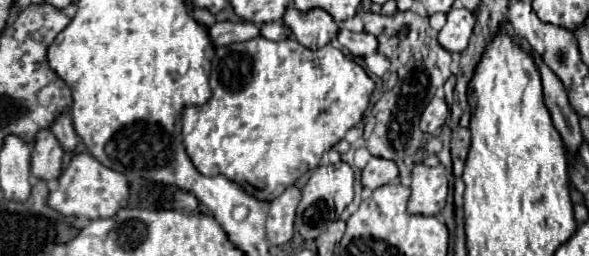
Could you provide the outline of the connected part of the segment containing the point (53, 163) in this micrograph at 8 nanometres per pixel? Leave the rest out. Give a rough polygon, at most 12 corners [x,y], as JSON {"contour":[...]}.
{"contour":[[51,130],[33,146],[31,172],[47,182],[63,170],[63,148]]}

